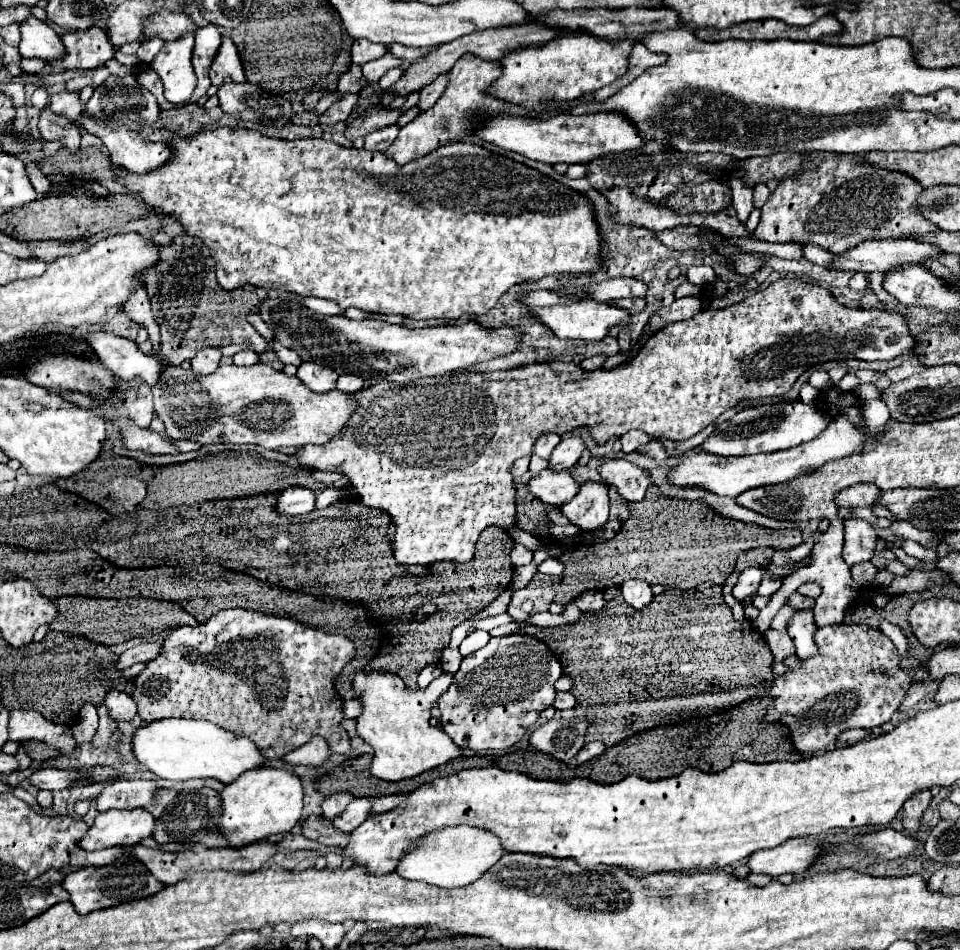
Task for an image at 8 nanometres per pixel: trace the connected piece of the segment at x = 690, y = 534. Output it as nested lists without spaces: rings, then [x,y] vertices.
[[[651,486],[647,490],[647,496],[643,502],[635,502],[629,504],[631,510],[631,518],[623,524],[623,528],[617,532],[617,536],[611,540],[611,544],[603,544],[603,546],[577,546],[573,548],[573,552],[563,554],[559,560],[565,564],[565,572],[563,576],[541,576],[535,574],[535,578],[531,580],[531,588],[537,586],[551,586],[557,594],[555,594],[555,602],[559,604],[569,604],[573,602],[579,594],[587,592],[587,590],[607,590],[609,586],[623,586],[625,580],[629,578],[639,578],[649,582],[651,586],[667,586],[667,588],[679,588],[679,590],[693,590],[703,582],[715,582],[715,584],[723,584],[723,580],[727,578],[727,574],[733,572],[737,558],[741,552],[747,552],[751,548],[773,548],[773,550],[791,550],[799,544],[803,544],[803,536],[801,530],[769,530],[757,524],[745,524],[745,522],[737,522],[737,520],[727,520],[717,516],[713,510],[709,510],[707,506],[703,506],[703,502],[683,502],[683,500],[675,500],[675,498],[667,498],[663,496],[655,486]]]

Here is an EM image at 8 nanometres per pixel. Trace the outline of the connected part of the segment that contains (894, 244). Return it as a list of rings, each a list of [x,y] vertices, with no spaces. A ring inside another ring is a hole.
[[[863,240],[855,248],[837,254],[827,266],[833,270],[849,272],[885,272],[899,264],[921,264],[925,258],[933,258],[941,252],[933,244],[917,240]]]

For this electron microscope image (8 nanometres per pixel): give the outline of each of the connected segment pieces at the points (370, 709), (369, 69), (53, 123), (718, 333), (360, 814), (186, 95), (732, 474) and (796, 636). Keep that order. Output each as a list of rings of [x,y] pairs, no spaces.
[[[359,672],[355,676],[353,690],[363,702],[363,714],[357,718],[357,732],[373,748],[371,774],[375,778],[399,782],[463,756],[463,748],[459,748],[441,728],[431,728],[429,724],[431,706],[449,688],[451,680],[449,674],[441,674],[425,690],[409,692],[395,674]]]
[[[387,54],[385,58],[371,60],[371,62],[363,64],[361,70],[363,70],[363,76],[365,76],[367,82],[377,82],[387,70],[391,70],[391,68],[395,68],[399,64],[401,64],[401,60],[397,60],[393,54]]]
[[[45,108],[41,112],[39,130],[41,130],[43,140],[47,140],[47,142],[59,140],[61,148],[71,150],[71,154],[79,152],[79,148],[81,148],[81,134],[79,134],[77,126],[71,120],[67,120],[65,116],[53,114],[49,108]]]
[[[777,280],[773,284],[769,284],[765,290],[749,296],[747,300],[743,300],[741,304],[723,308],[723,310],[705,310],[699,312],[695,316],[691,316],[689,320],[681,320],[681,322],[673,322],[667,324],[663,330],[655,332],[647,344],[643,346],[643,350],[629,362],[619,364],[611,370],[599,368],[593,372],[583,370],[579,364],[575,362],[545,362],[545,364],[529,364],[529,366],[521,366],[521,368],[513,368],[513,370],[505,370],[505,372],[487,372],[487,374],[461,374],[461,376],[439,376],[439,378],[417,378],[411,380],[409,384],[393,384],[393,382],[375,382],[369,388],[359,390],[357,394],[357,408],[351,414],[349,422],[343,426],[343,430],[333,436],[327,444],[321,446],[299,446],[295,452],[295,458],[299,462],[301,468],[309,468],[309,470],[323,470],[323,472],[339,472],[345,474],[349,478],[349,484],[357,490],[361,504],[367,508],[381,508],[385,510],[393,522],[395,522],[395,550],[393,556],[399,560],[399,564],[419,564],[419,566],[429,566],[433,562],[439,560],[453,560],[453,562],[469,562],[473,558],[473,548],[475,542],[479,540],[479,534],[487,528],[487,526],[501,526],[501,528],[509,528],[515,524],[515,484],[513,484],[513,476],[509,466],[521,458],[521,456],[531,456],[531,444],[547,432],[555,432],[559,436],[573,432],[575,428],[589,428],[591,436],[595,440],[595,444],[605,444],[609,438],[613,436],[623,436],[625,432],[639,428],[647,434],[651,434],[653,438],[669,438],[669,440],[687,440],[695,434],[699,434],[703,428],[707,428],[709,424],[713,424],[723,412],[731,410],[739,400],[743,398],[763,398],[763,396],[783,396],[787,390],[791,390],[793,382],[805,372],[811,370],[817,364],[825,364],[829,360],[849,360],[849,358],[857,358],[857,360],[893,360],[895,356],[901,354],[909,354],[911,352],[911,344],[913,344],[913,336],[909,334],[909,328],[905,324],[905,318],[901,314],[889,314],[889,312],[879,312],[879,310],[861,310],[861,308],[847,308],[841,302],[837,302],[827,288],[821,286],[813,286],[801,280]]]
[[[355,798],[343,814],[339,814],[333,820],[333,826],[341,832],[353,832],[355,828],[359,828],[363,824],[363,820],[369,816],[369,808],[371,808],[371,798]]]
[[[187,34],[175,42],[167,42],[151,62],[163,82],[165,98],[171,104],[187,102],[195,90],[197,78],[191,68],[191,48],[193,36]]]
[[[881,398],[865,402],[861,406],[861,412],[865,416],[865,430],[859,430],[855,426],[851,426],[851,422],[847,418],[835,418],[817,438],[803,442],[795,448],[787,448],[781,452],[771,452],[771,454],[755,454],[755,456],[739,456],[739,458],[723,458],[723,456],[711,456],[707,452],[699,452],[693,456],[685,456],[679,460],[679,464],[675,464],[669,472],[669,484],[675,488],[703,488],[707,492],[719,494],[719,496],[739,496],[741,492],[749,490],[749,488],[757,488],[763,484],[779,484],[785,480],[791,480],[795,476],[813,472],[815,468],[823,466],[825,462],[831,460],[839,460],[845,458],[853,452],[863,450],[865,444],[865,434],[869,434],[869,438],[879,438],[881,432],[885,430],[885,422],[889,420],[889,412],[887,406],[883,404]]]
[[[797,610],[791,616],[791,620],[787,622],[787,634],[793,640],[799,658],[815,656],[815,642],[813,642],[815,628],[817,628],[817,624],[809,610]]]

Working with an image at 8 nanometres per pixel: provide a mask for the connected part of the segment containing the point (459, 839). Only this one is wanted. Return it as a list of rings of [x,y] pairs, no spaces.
[[[467,826],[445,828],[443,832],[433,832],[431,836],[419,840],[407,858],[399,862],[395,872],[407,880],[419,880],[439,888],[461,888],[479,880],[503,854],[503,846],[495,840],[495,836],[491,836],[491,832]]]

